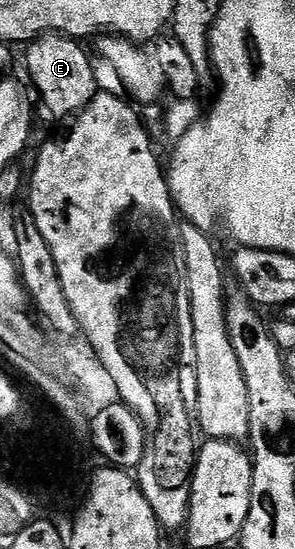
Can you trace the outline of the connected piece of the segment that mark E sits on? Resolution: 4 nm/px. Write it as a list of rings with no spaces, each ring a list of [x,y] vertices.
[[[44,34],[29,43],[26,50],[26,70],[38,93],[36,118],[42,122],[62,122],[73,119],[91,103],[94,94],[94,66],[77,41],[65,34]]]

